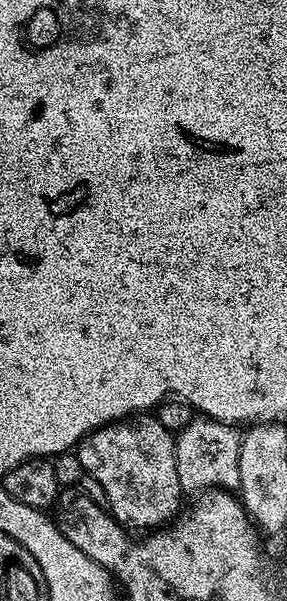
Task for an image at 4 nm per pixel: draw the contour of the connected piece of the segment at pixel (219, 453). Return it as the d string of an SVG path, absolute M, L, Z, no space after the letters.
M197 418L193 420L180 433L176 433L177 442L177 469L179 470L179 482L182 493L200 494L210 490L237 490L240 489L239 482L239 456L242 437L238 429L231 424L220 424L218 420L208 418Z

